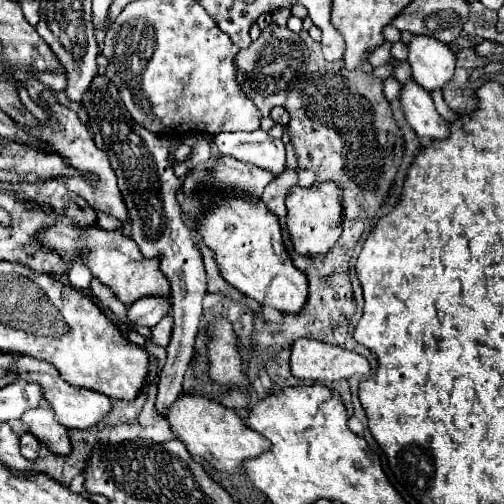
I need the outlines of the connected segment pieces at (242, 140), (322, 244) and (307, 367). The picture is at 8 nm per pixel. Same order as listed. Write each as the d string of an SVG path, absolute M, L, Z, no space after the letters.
M256 129L250 133L220 133L214 135L214 147L222 155L232 155L238 161L252 163L256 167L268 169L274 175L280 175L286 165L284 143L270 137L266 131Z
M316 183L312 187L292 187L286 197L288 207L288 231L298 255L322 255L328 253L342 233L342 195L340 185L330 183Z
M302 337L292 343L290 369L298 379L330 383L352 375L368 375L370 365L362 355L344 347Z

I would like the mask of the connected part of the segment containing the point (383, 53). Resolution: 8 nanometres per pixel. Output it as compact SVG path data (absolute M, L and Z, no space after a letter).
M384 42L371 53L368 61L372 66L374 66L374 68L388 64L388 62L392 58L390 52L391 46L392 44L390 42Z

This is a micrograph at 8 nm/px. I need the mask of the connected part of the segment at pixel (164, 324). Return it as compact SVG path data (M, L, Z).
M166 315L156 327L152 327L152 343L168 347L172 335L172 315Z

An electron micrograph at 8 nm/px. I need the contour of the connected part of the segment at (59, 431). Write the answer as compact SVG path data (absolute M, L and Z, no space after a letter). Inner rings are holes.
M44 407L28 409L22 415L22 423L26 431L36 435L36 439L40 439L40 443L46 445L52 453L58 453L58 455L70 453L68 429L54 419L52 409L44 409Z

